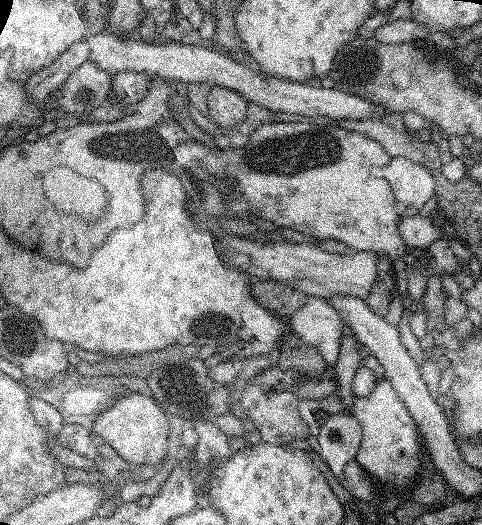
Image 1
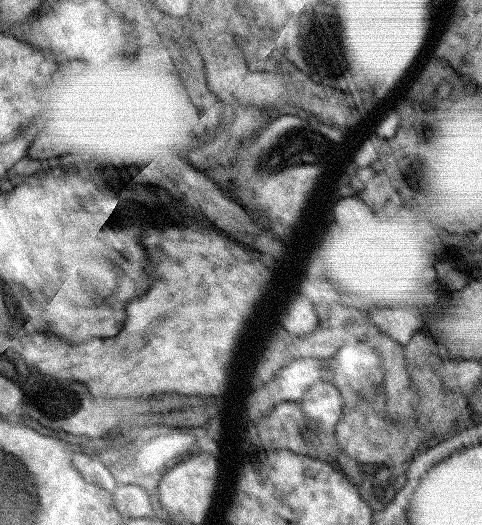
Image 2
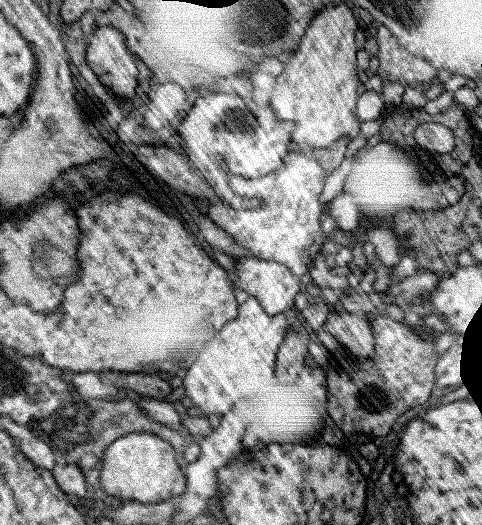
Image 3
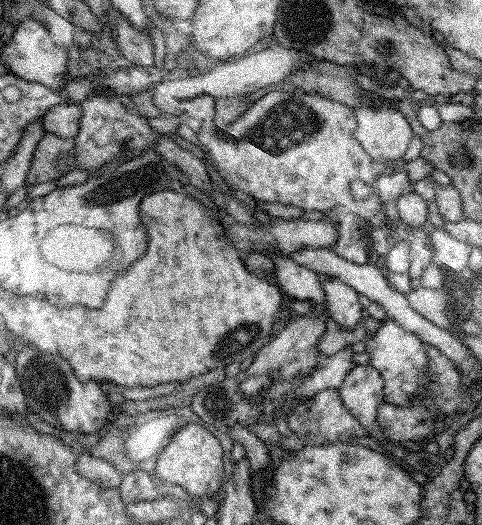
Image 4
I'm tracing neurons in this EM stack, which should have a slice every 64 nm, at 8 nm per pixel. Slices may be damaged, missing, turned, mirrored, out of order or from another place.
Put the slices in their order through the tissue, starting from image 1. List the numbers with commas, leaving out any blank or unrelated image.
1, 4, 2, 3

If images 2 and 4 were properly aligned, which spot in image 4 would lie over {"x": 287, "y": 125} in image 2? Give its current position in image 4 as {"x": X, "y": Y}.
{"x": 273, "y": 102}

